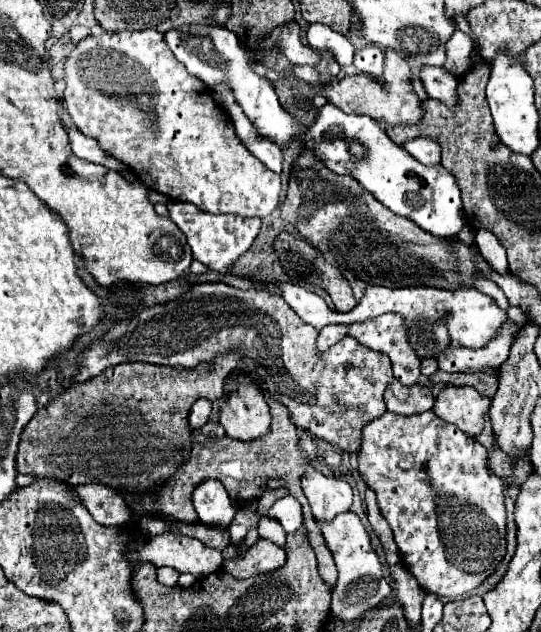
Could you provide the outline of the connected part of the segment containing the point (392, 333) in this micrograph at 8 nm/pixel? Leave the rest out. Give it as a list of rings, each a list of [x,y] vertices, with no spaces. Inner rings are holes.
[[[394,313],[380,315],[378,319],[368,319],[350,325],[350,337],[358,339],[362,345],[380,351],[390,357],[394,377],[404,385],[418,383],[420,359],[408,345],[404,319]]]

